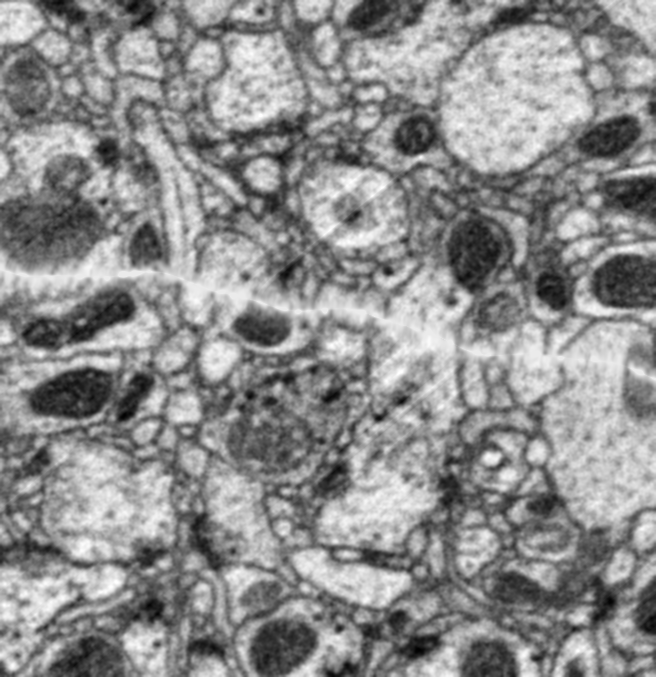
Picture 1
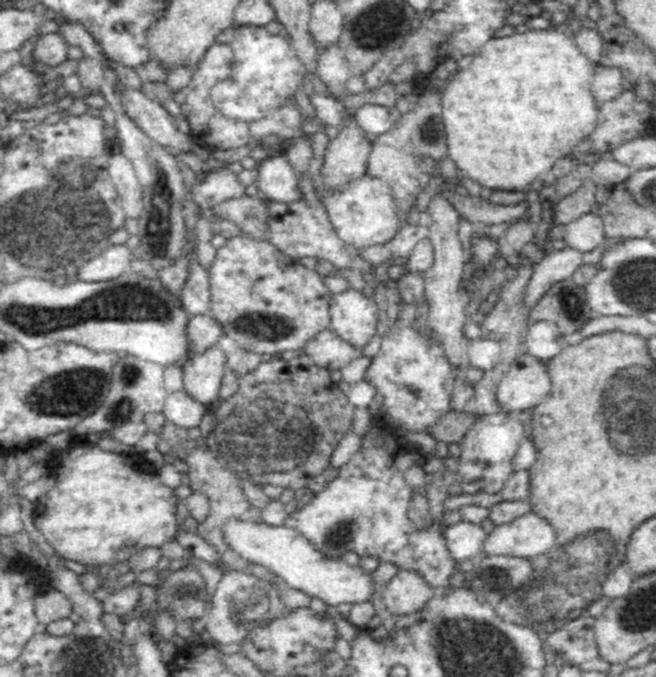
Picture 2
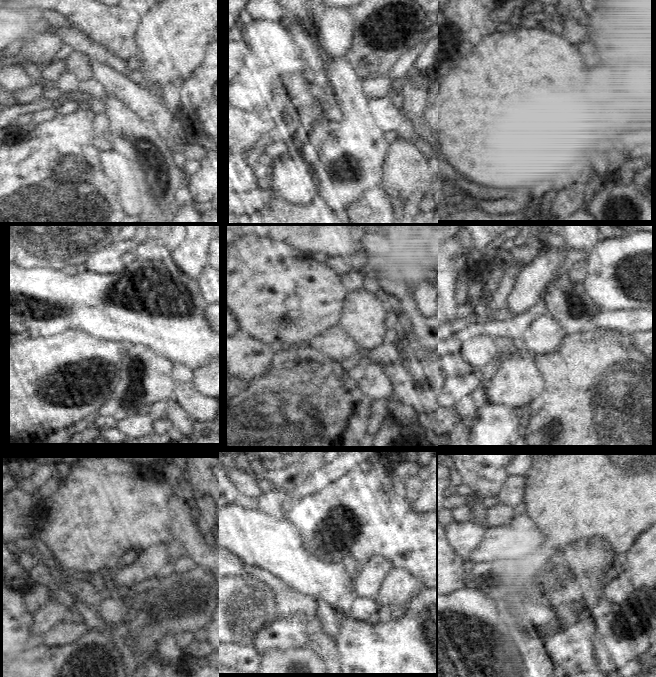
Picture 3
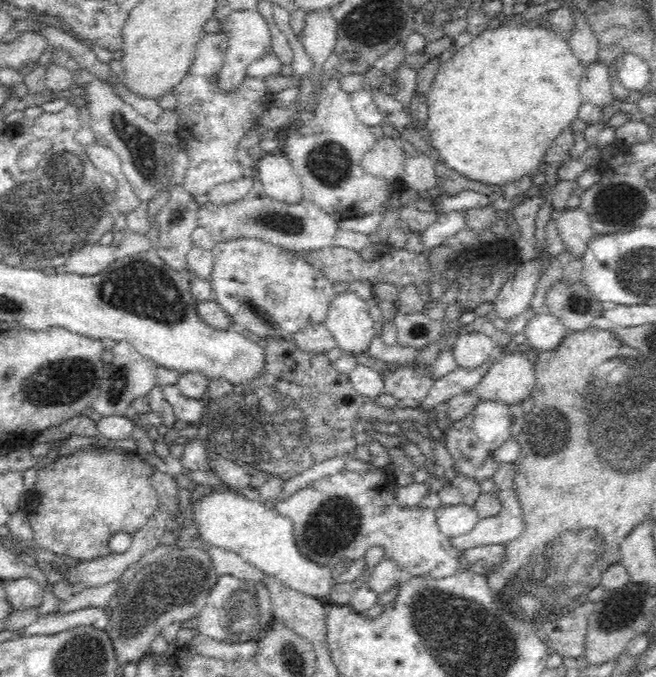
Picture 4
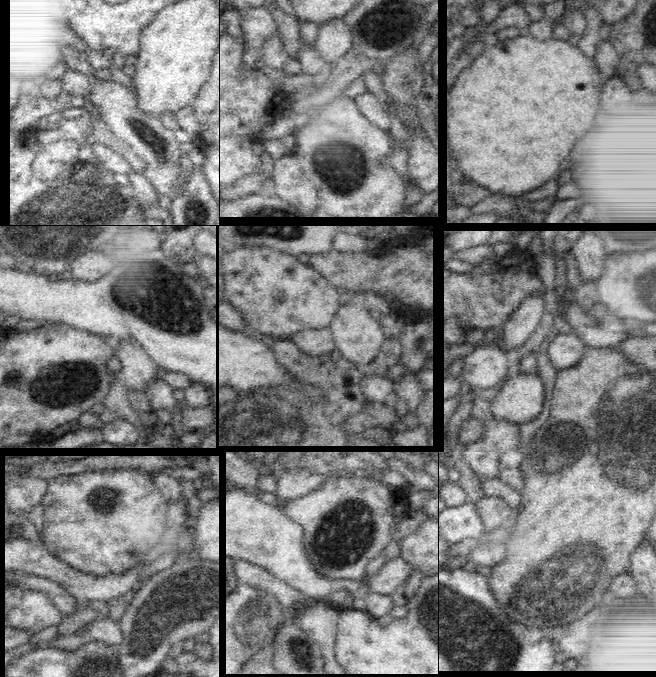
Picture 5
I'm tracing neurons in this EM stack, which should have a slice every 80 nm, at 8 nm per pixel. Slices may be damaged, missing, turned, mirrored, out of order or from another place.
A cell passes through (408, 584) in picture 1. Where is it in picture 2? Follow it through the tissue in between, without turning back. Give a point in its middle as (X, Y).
(289, 554)

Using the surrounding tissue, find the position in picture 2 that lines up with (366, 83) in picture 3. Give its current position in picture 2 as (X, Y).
(357, 86)

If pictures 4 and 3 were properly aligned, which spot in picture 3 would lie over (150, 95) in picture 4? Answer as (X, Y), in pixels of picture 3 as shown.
(158, 99)

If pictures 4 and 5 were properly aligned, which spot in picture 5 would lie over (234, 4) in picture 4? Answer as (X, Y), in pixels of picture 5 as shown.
(245, 4)

